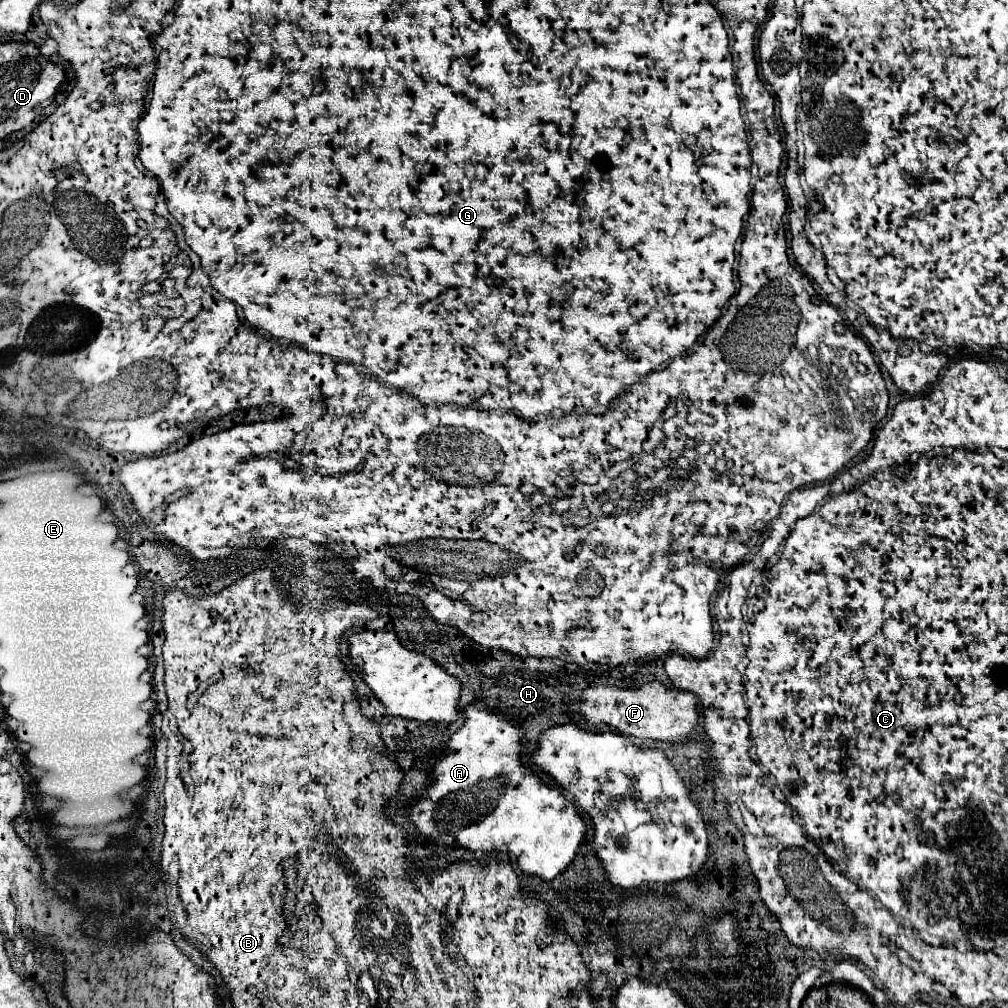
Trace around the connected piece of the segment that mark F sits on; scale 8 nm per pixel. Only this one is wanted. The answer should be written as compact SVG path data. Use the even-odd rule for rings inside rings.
M646 683L640 689L618 689L618 687L590 687L582 693L580 713L592 725L592 729L610 725L616 727L622 735L636 735L642 739L666 739L666 741L684 741L686 735L694 729L698 713L698 699L688 691L670 691L660 683Z

